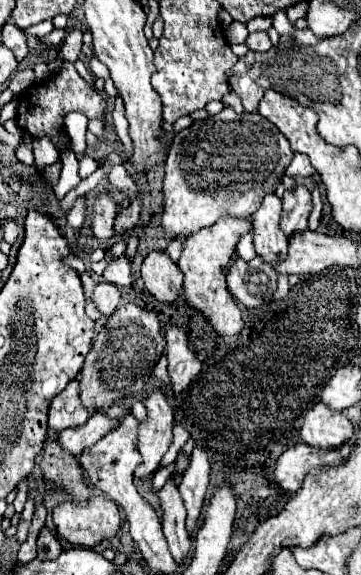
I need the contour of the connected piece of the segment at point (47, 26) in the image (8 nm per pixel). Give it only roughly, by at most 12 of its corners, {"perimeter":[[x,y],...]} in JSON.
{"perimeter":[[49,20],[28,27],[26,35],[43,37],[54,28]]}

